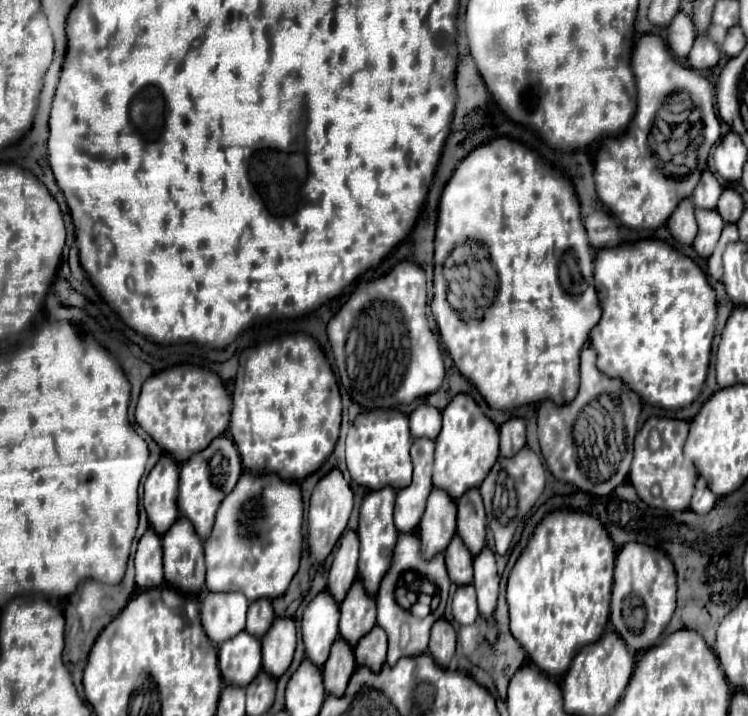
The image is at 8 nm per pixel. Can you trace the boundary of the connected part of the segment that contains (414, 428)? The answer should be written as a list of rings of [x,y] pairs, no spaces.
[[[423,404],[417,406],[411,414],[409,414],[409,422],[411,422],[411,436],[413,438],[437,438],[439,430],[441,430],[441,412],[435,406]]]

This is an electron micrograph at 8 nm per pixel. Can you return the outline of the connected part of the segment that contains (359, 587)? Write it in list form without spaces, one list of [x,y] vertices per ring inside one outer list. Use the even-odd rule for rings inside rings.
[[[355,578],[345,600],[341,602],[339,634],[351,646],[359,642],[375,626],[375,598],[367,594],[363,580]]]

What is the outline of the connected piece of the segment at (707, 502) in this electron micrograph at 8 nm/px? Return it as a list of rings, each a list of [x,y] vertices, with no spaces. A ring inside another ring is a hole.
[[[699,476],[697,480],[697,486],[695,486],[695,494],[693,494],[693,500],[691,500],[691,510],[697,512],[697,514],[707,514],[717,502],[717,496],[709,490],[705,478]]]

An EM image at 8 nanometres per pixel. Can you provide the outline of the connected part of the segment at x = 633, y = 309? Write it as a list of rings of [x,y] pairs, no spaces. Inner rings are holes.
[[[637,240],[633,244],[601,248],[595,258],[595,290],[603,310],[599,324],[591,330],[597,350],[597,366],[609,376],[619,376],[645,402],[669,410],[689,406],[707,378],[711,342],[715,336],[715,292],[701,268],[663,240]]]

